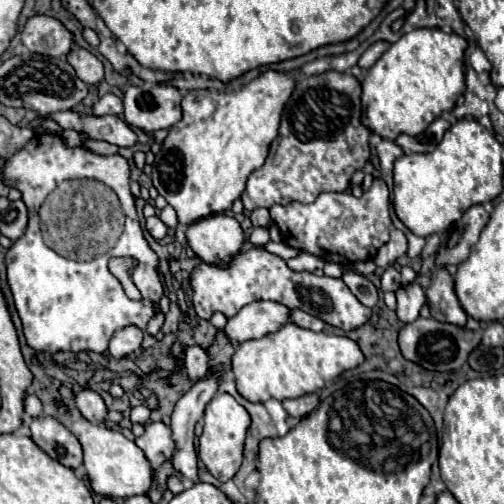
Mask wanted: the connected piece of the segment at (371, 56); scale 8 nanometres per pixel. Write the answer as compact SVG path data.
M376 41L376 43L372 43L372 45L362 53L362 57L360 57L358 65L360 65L362 69L372 67L372 65L378 61L378 57L380 57L388 47L390 47L390 43L388 43L388 41Z

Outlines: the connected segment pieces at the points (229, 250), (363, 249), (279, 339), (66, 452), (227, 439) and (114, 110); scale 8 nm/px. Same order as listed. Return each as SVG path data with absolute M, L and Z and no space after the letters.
M226 213L198 219L190 223L184 233L190 249L206 263L228 263L244 241L240 223Z
M374 179L372 187L364 191L362 197L354 197L352 193L340 191L340 193L320 193L314 203L288 203L288 205L272 205L270 215L274 223L278 225L282 233L282 243L298 249L298 251L308 251L324 261L340 263L340 265L352 265L356 261L366 261L374 259L376 251L388 243L390 239L390 197L388 197L388 187L382 179Z
M294 323L284 325L276 333L268 333L260 339L250 339L238 345L232 355L232 371L236 387L242 397L252 403L264 403L268 399L296 399L306 393L316 393L326 381L336 379L348 369L364 363L364 355L356 341L346 335L314 333Z
M38 417L30 423L34 443L46 451L52 459L60 461L70 469L82 465L82 447L80 441L56 419L56 417Z
M218 393L204 411L204 431L200 435L200 447L198 457L206 465L206 469L218 479L228 481L234 477L242 463L242 447L246 439L246 431L250 427L250 415L248 411L228 393Z
M106 95L106 97L102 97L102 99L94 105L92 113L94 113L94 115L122 115L123 101L121 98L116 97L116 95Z

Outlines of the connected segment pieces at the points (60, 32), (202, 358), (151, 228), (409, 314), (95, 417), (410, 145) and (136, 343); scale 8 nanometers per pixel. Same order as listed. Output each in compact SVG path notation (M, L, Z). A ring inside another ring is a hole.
M36 15L26 21L22 43L32 51L48 57L66 57L72 51L74 35L54 17Z
M188 347L185 351L185 369L190 379L202 379L204 375L208 375L210 363L208 363L208 353L202 351L200 347Z
M154 215L154 217L148 217L148 219L146 219L146 231L148 231L156 241L160 241L160 239L166 235L168 227Z
M408 283L408 285L402 285L398 291L396 291L396 315L402 323L412 323L418 319L418 313L422 309L422 305L426 303L426 295L424 295L424 289L418 285L418 283Z
M82 389L78 395L76 395L76 407L80 409L80 413L90 421L90 423L104 423L106 419L106 403L104 399L94 393L92 389Z
M400 135L394 143L398 147L402 147L404 153L424 153L424 145L416 137L412 137L412 135Z
M126 327L126 329L120 329L112 339L110 339L110 355L114 359L122 359L122 357L128 357L130 353L134 353L136 349L140 349L140 343L142 343L142 337L144 337L144 331L140 331L138 327Z

